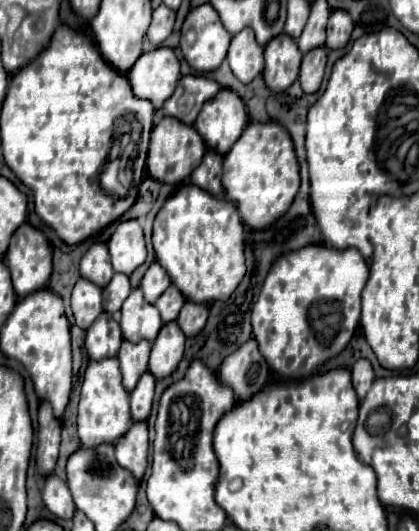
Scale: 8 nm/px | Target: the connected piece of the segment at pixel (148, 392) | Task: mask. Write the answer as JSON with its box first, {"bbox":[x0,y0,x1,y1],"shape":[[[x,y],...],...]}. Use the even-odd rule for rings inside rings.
{"bbox":[130,373,154,421],"shape":[[[144,373],[140,377],[136,389],[130,393],[130,405],[132,405],[132,421],[148,421],[154,401],[154,377],[152,373]]]}

